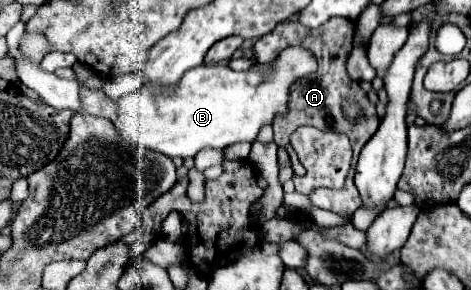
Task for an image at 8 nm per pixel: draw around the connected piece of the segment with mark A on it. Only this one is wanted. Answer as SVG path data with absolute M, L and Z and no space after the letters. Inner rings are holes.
M333 17L331 21L323 23L319 29L307 29L303 27L299 21L283 21L279 23L271 33L263 35L255 45L253 45L253 59L261 65L265 63L271 63L275 57L279 57L279 53L287 47L303 47L307 51L311 51L317 59L317 71L311 75L311 77L303 77L299 81L295 81L295 87L291 87L291 93L289 93L289 105L287 105L287 111L277 115L275 121L273 121L273 131L275 131L275 143L279 147L285 145L285 149L289 151L289 157L291 157L291 165L293 165L293 171L295 175L302 176L306 173L304 167L301 167L299 159L297 159L297 153L295 149L291 149L291 143L289 143L289 137L291 133L301 127L301 125L313 125L317 129L331 129L331 131L341 131L349 137L351 145L353 145L353 167L357 163L357 157L359 157L359 151L363 149L363 145L371 139L371 135L377 131L379 127L379 117L377 117L377 111L375 111L375 105L369 101L369 97L365 95L365 91L359 87L357 81L349 81L347 77L347 71L345 71L345 55L349 53L349 45L351 45L351 39L353 39L353 23L349 19L343 19L343 17ZM343 99L353 99L357 101L359 105L363 105L363 111L365 111L365 117L361 117L355 125L351 125L345 117L343 117L343 111L341 111L341 101Z

